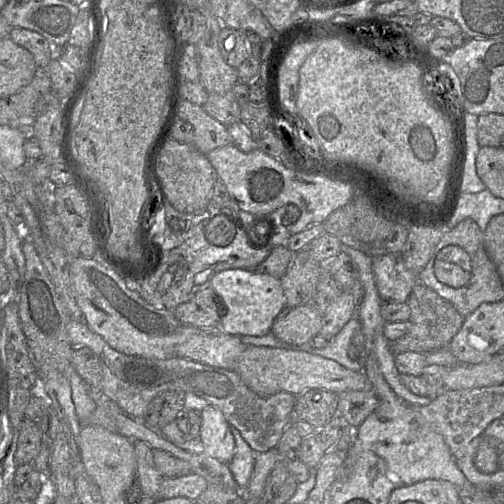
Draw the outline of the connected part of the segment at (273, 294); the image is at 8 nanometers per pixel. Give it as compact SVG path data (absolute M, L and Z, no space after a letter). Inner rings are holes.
M254 270L220 271L212 277L210 287L223 298L228 310L225 316L221 316L219 326L225 333L232 336L269 334L274 320L286 306L280 279L256 273Z

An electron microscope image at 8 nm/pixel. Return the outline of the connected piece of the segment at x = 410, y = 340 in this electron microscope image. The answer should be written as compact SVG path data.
M418 282L414 287L407 304L411 311L409 330L398 340L391 342L391 350L395 355L405 352L429 353L447 348L463 326L465 317L450 302L422 283Z

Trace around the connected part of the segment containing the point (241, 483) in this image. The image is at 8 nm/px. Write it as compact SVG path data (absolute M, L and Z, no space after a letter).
M231 427L231 433L235 440L235 453L232 460L228 463L228 468L239 489L244 491L250 482L254 470L256 454L236 428Z

